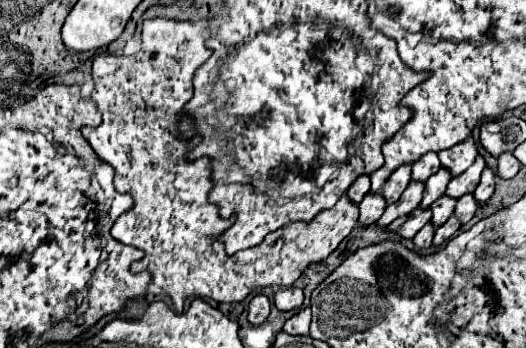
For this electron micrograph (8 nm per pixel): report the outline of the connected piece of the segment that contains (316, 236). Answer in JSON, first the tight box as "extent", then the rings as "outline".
{"extent":[82,20,344,312],"outline":[[[146,20],[142,24],[142,50],[138,56],[96,56],[92,63],[92,76],[95,80],[92,100],[96,102],[104,120],[98,128],[82,128],[82,134],[90,142],[94,152],[116,168],[116,190],[128,192],[134,198],[134,208],[116,220],[110,230],[112,236],[122,244],[146,252],[142,262],[134,262],[132,272],[148,270],[152,274],[152,282],[174,300],[176,312],[182,312],[182,306],[192,298],[242,302],[256,288],[282,286],[282,272],[286,272],[286,268],[294,268],[294,264],[300,264],[304,258],[308,258],[310,262],[318,260],[318,252],[314,252],[318,244],[330,244],[330,240],[334,240],[334,244],[338,246],[344,240],[342,228],[338,228],[338,232],[330,236],[330,228],[334,228],[334,224],[342,224],[342,220],[338,220],[338,212],[330,208],[320,212],[310,224],[290,224],[290,228],[280,228],[278,232],[266,236],[264,242],[258,244],[258,248],[238,252],[238,256],[242,256],[242,268],[234,268],[234,264],[230,264],[232,256],[226,256],[222,242],[218,242],[218,232],[224,232],[230,220],[218,220],[218,206],[206,204],[206,192],[210,192],[212,188],[210,160],[202,158],[196,162],[184,162],[184,154],[190,152],[190,148],[198,144],[200,138],[194,138],[190,142],[178,142],[176,136],[179,131],[176,116],[172,112],[176,110],[174,104],[178,104],[178,114],[182,104],[192,98],[192,76],[212,54],[204,46],[204,42],[210,38],[208,24],[210,20]]]}

